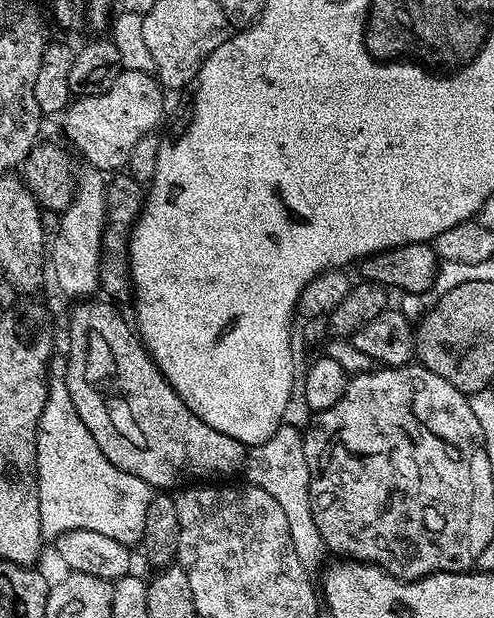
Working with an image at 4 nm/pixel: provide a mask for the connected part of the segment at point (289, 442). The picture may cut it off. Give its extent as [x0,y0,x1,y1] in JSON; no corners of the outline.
[244,423,317,529]

